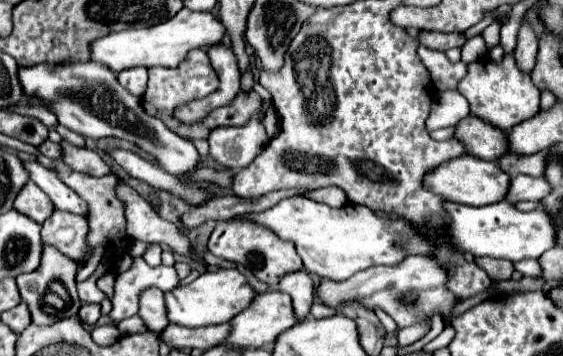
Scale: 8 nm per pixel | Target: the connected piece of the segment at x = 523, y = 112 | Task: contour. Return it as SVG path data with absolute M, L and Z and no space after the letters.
M504 55L502 63L492 63L492 61L476 61L468 65L468 75L458 83L458 91L468 99L470 103L470 113L488 121L492 127L510 131L514 125L534 117L538 113L540 105L540 91L532 83L532 79L522 73L512 55Z

